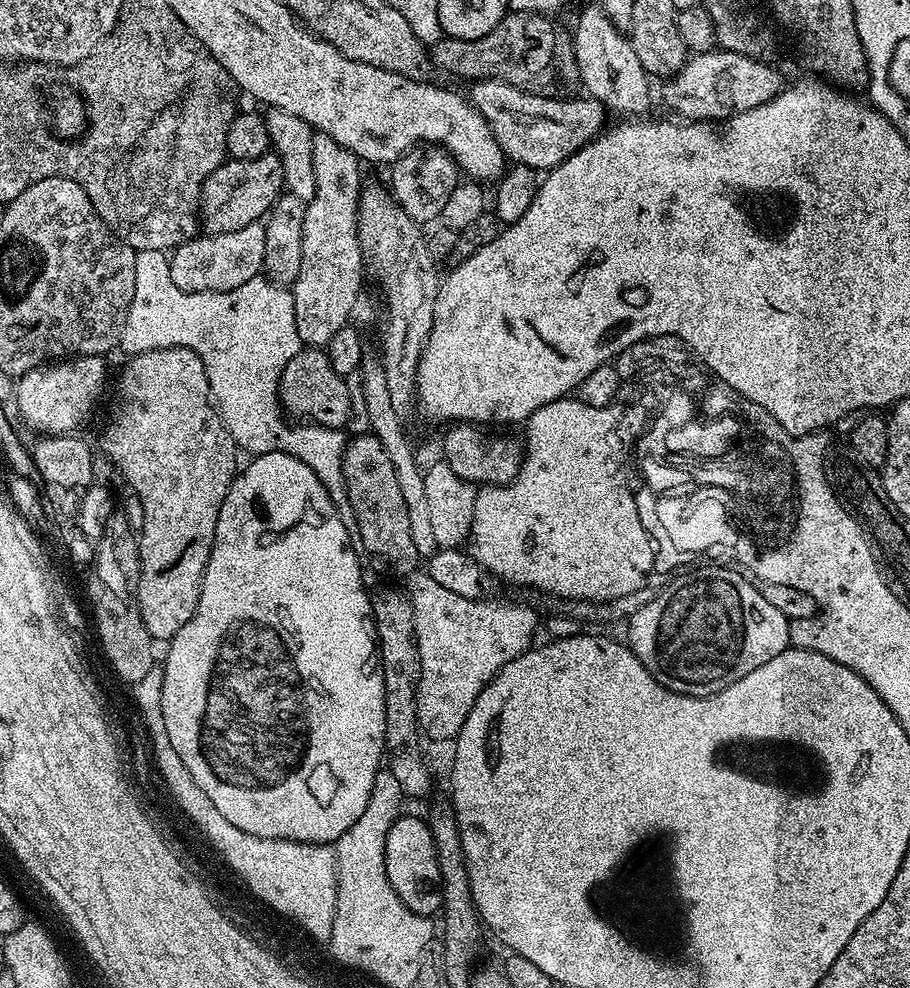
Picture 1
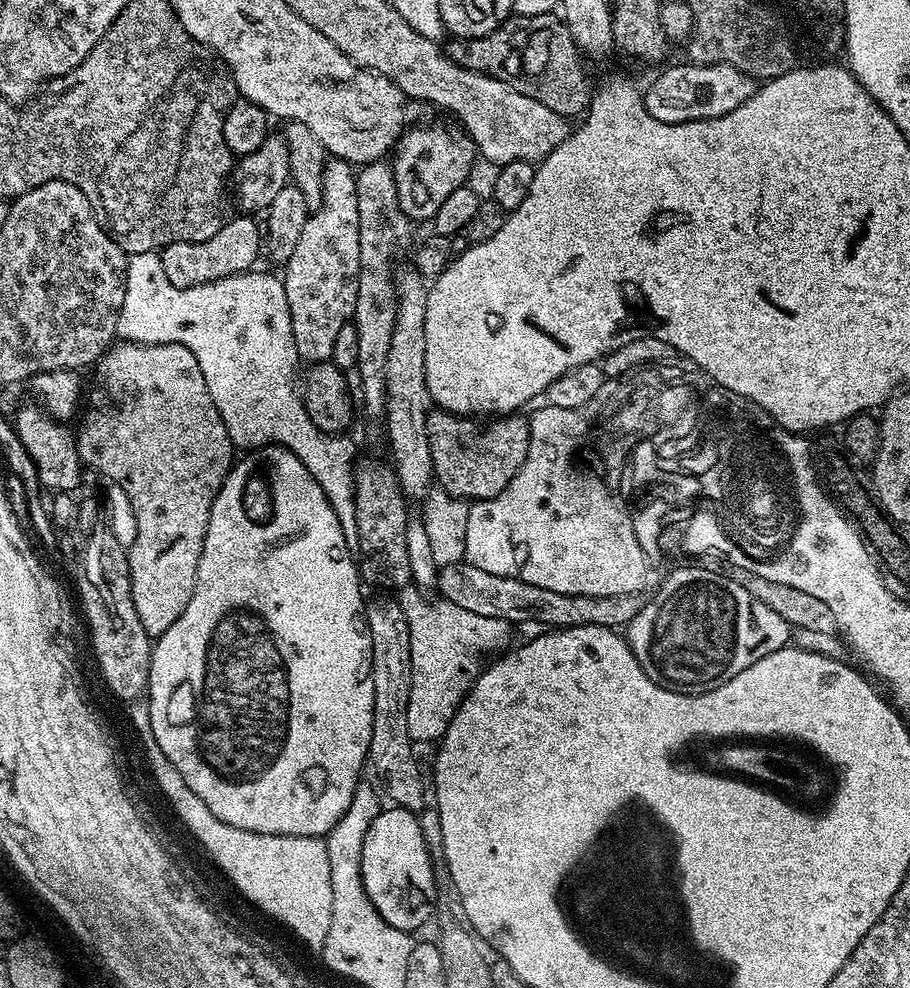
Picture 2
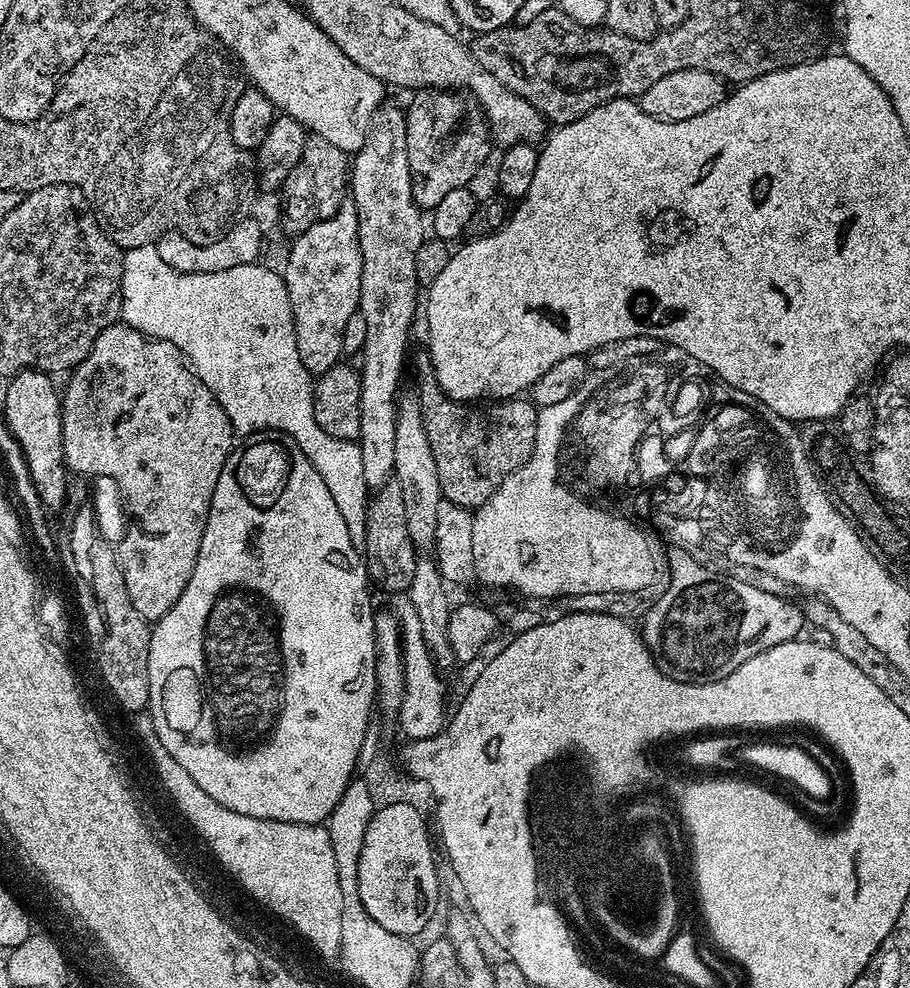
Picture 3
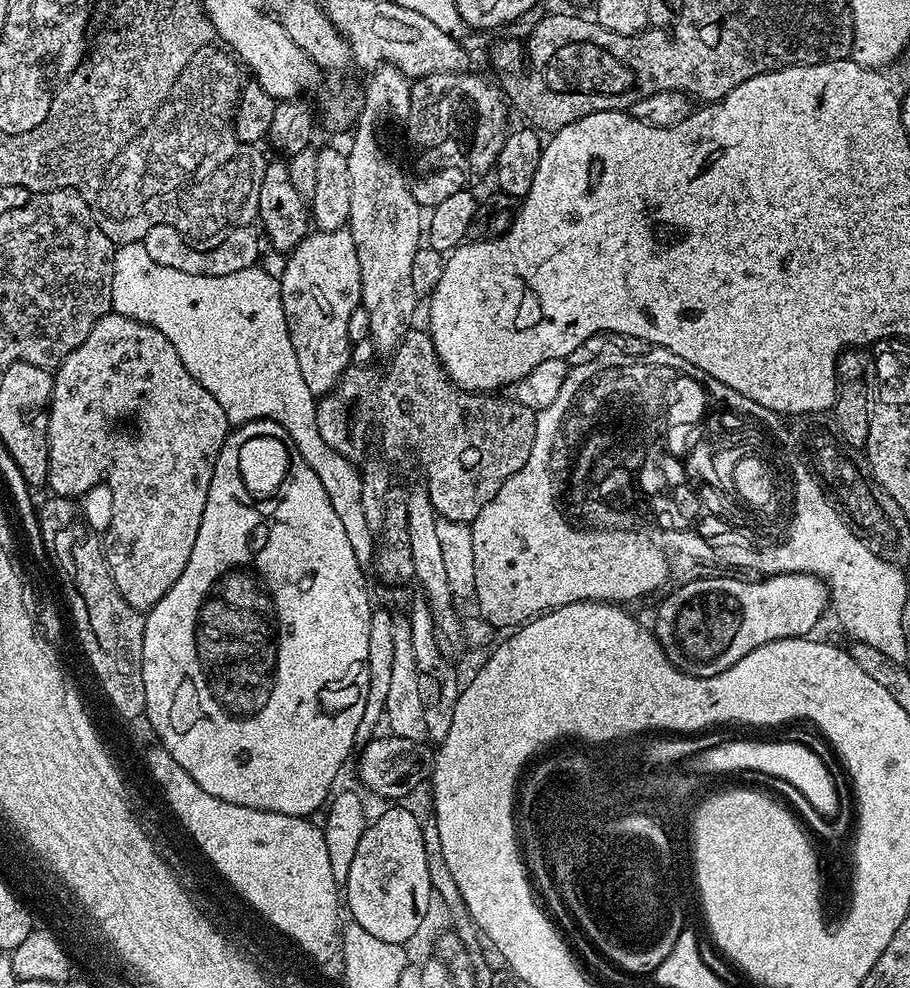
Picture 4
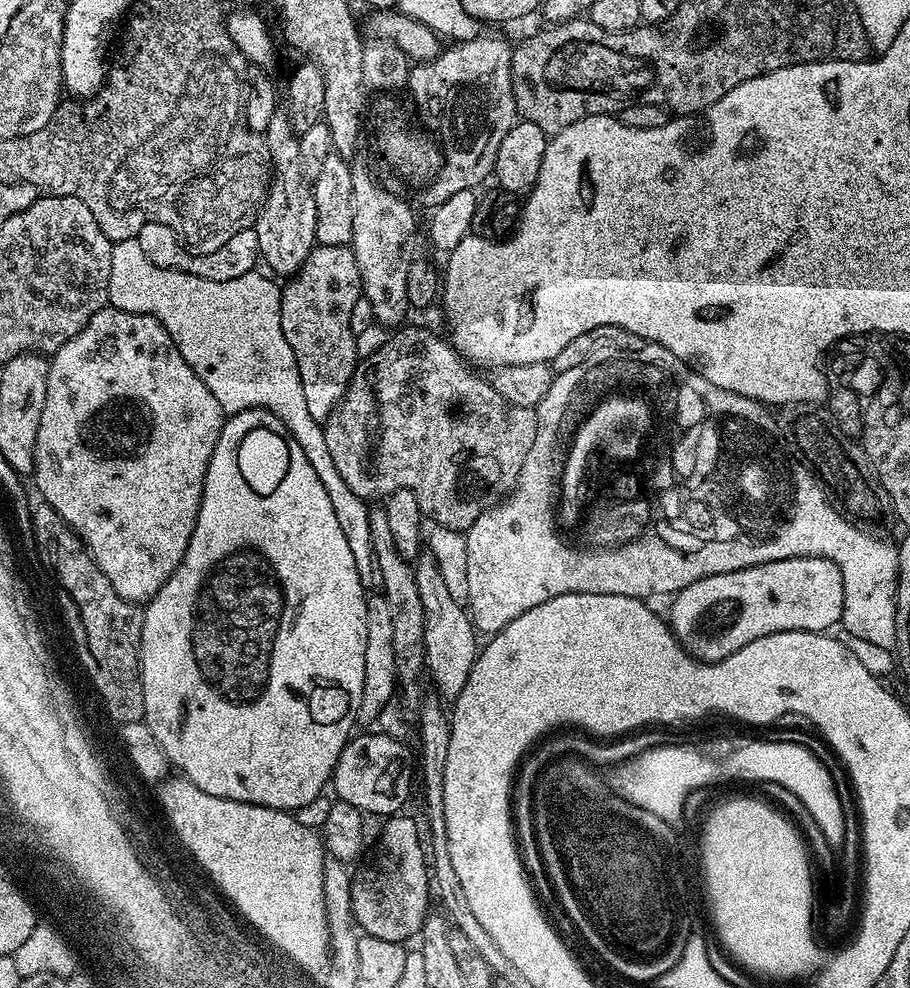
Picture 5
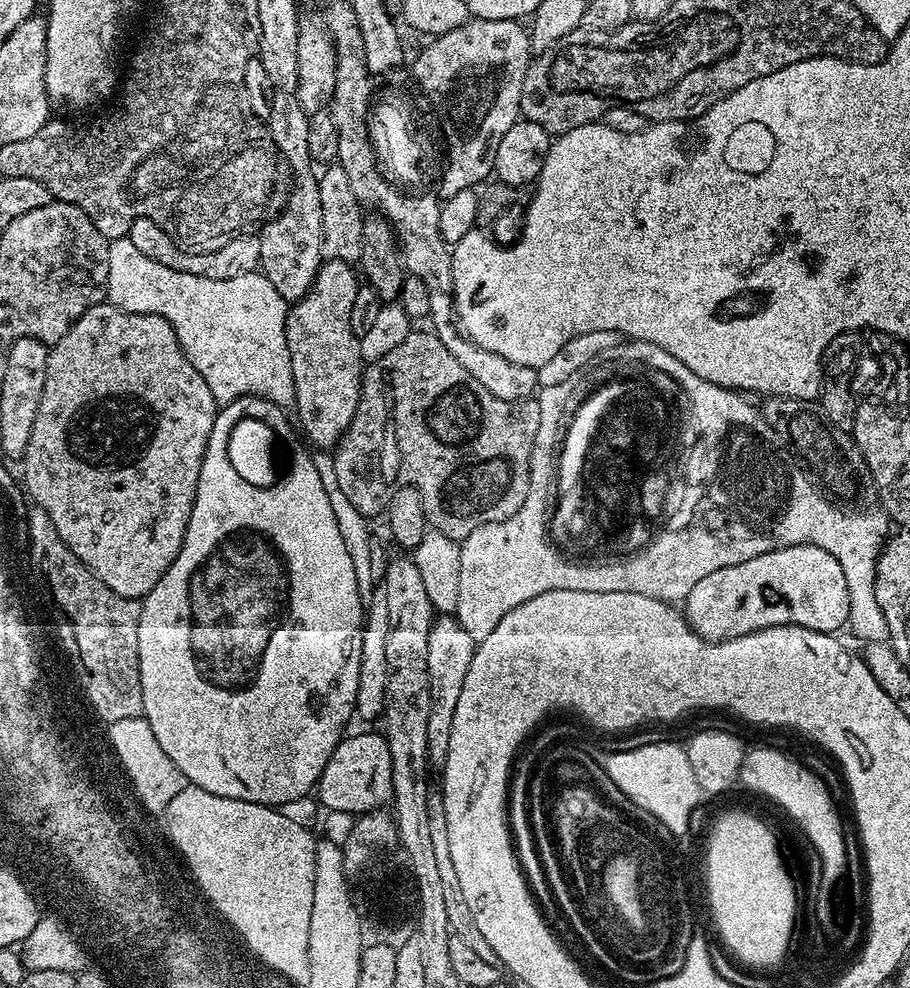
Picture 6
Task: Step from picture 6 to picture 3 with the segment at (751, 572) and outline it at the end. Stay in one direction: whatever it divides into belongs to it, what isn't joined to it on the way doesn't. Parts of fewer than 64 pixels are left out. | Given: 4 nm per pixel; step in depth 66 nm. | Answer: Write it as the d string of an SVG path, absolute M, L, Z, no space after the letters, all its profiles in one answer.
M680 555L674 556L674 567L676 580L673 581L671 592L653 608L648 626L642 630L648 653L670 678L687 684L709 684L715 680L724 680L734 674L738 666L750 662L754 654L762 654L782 642L797 639L801 635L800 627L805 627L801 605L791 604L791 599L756 590L750 584L732 581L728 576L709 569L701 571Z

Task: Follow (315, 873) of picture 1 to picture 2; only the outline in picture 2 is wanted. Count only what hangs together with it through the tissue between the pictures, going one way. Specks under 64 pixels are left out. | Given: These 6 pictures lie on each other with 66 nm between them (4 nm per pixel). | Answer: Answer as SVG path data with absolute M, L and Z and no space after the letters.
M159 746L152 748L154 766L162 780L162 786L176 803L180 815L195 828L201 840L215 852L217 860L236 877L237 884L253 899L261 900L264 908L271 909L294 925L297 937L308 944L321 944L327 941L331 932L332 915L335 912L332 867L328 853L327 839L318 836L279 836L247 832L232 826L218 817L190 790L181 772L166 757Z

